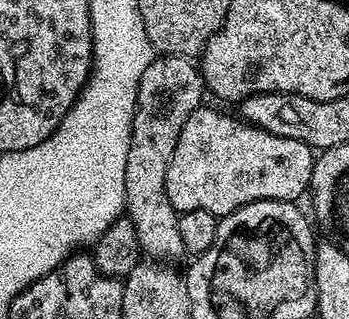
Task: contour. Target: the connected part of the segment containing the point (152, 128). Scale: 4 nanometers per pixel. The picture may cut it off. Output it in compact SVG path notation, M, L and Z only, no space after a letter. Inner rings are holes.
M158 55L149 63L147 70L143 70L143 78L139 78L137 109L133 115L133 127L129 130L127 170L125 171L125 206L127 215L137 231L142 253L149 255L150 252L153 255L150 257L157 262L169 262L169 252L177 248L177 244L173 244L173 219L178 217L179 213L171 206L167 198L165 171L175 154L175 146L183 130L183 122L187 122L187 118L194 110L202 107L201 92L203 93L203 81L198 65L184 56Z

